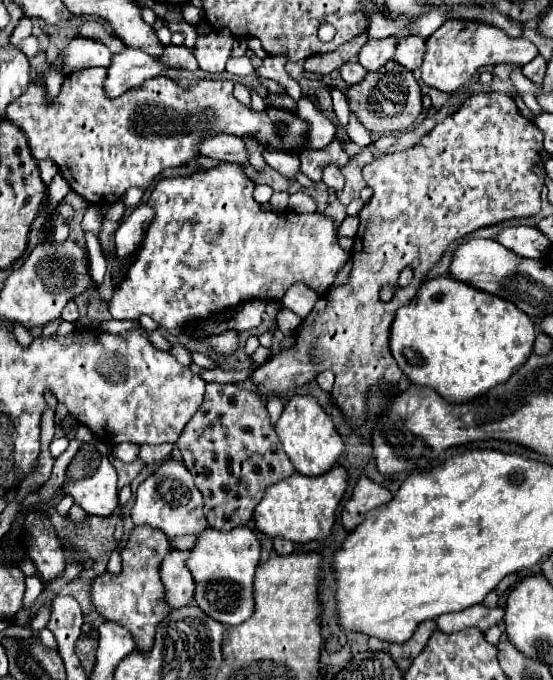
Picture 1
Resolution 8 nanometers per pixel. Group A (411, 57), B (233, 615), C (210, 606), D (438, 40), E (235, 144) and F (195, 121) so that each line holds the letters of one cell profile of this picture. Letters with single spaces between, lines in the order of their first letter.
A
B C
D
E
F

